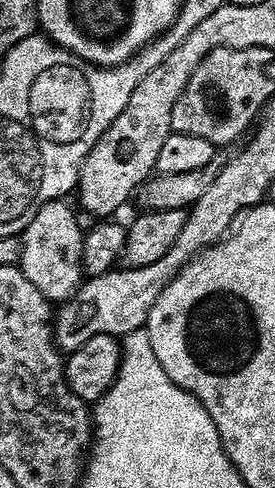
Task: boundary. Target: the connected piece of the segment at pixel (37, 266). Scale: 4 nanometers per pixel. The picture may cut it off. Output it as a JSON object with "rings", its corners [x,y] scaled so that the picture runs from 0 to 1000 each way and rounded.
{"rings":[[[229,408],[178,412],[135,428],[120,453],[105,453],[98,467],[76,475],[62,543],[91,568],[105,568],[105,576],[149,592],[156,607],[189,617],[255,613],[309,570],[295,537],[309,465],[287,459],[273,443],[276,426],[262,424]]]}

